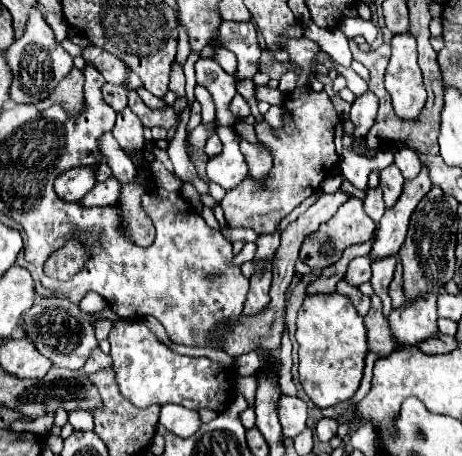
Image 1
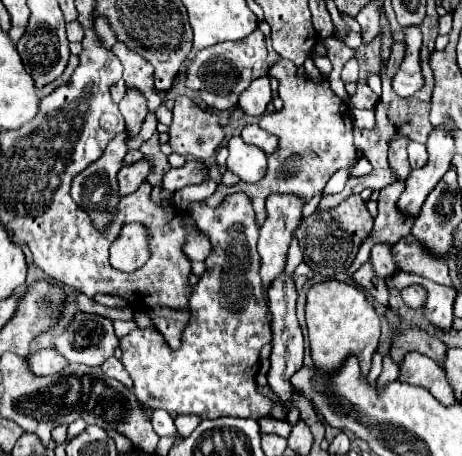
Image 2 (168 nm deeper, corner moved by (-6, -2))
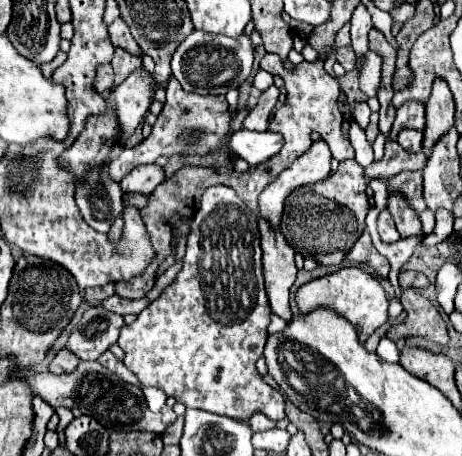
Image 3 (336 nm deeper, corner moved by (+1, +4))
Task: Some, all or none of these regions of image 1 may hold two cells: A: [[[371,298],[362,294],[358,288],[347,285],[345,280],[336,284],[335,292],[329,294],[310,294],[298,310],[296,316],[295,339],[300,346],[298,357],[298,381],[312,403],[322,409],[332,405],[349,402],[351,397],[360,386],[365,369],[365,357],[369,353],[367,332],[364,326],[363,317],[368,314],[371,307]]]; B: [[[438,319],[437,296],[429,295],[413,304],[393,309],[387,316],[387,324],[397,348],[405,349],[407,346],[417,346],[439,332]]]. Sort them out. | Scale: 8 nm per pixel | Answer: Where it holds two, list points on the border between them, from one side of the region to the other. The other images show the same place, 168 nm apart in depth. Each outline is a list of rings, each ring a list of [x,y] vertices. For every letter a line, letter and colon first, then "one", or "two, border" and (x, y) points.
A: two, border (335, 292), (344, 294), (362, 318)
B: one

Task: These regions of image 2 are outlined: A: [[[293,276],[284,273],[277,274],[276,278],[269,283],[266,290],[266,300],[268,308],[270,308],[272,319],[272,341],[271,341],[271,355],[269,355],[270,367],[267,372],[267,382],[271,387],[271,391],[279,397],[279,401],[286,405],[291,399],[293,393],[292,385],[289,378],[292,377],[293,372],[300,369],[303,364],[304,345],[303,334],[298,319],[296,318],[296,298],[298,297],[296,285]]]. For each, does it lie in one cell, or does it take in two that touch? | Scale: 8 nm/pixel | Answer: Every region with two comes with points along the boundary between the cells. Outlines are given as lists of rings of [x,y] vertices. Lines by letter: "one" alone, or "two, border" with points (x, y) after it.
A: one

